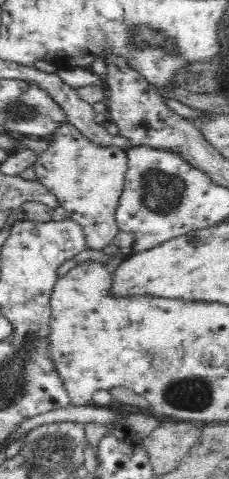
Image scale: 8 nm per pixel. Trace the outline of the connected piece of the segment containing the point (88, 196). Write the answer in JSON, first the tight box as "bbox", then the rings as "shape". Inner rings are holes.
{"bbox":[34,124,128,251],"shape":[[[71,124],[62,125],[47,140],[48,148],[38,156],[34,165],[37,180],[55,194],[60,206],[65,209],[66,217],[80,223],[87,240],[87,248],[102,251],[119,233],[115,213],[122,195],[126,173],[128,173],[127,151],[114,145],[110,147],[110,142],[105,147],[96,146]]]}

